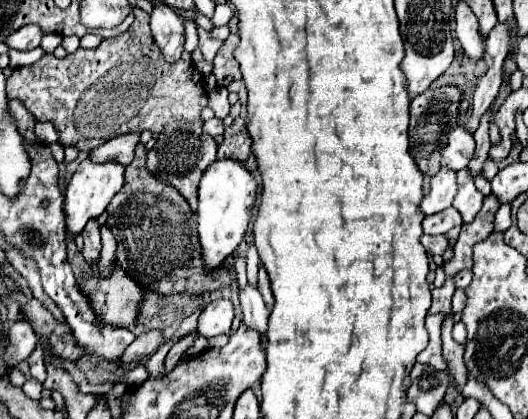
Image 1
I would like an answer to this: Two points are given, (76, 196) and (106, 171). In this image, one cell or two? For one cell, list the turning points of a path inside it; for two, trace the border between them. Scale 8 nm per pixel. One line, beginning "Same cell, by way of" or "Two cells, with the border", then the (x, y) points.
Same cell, by way of (89, 184)

